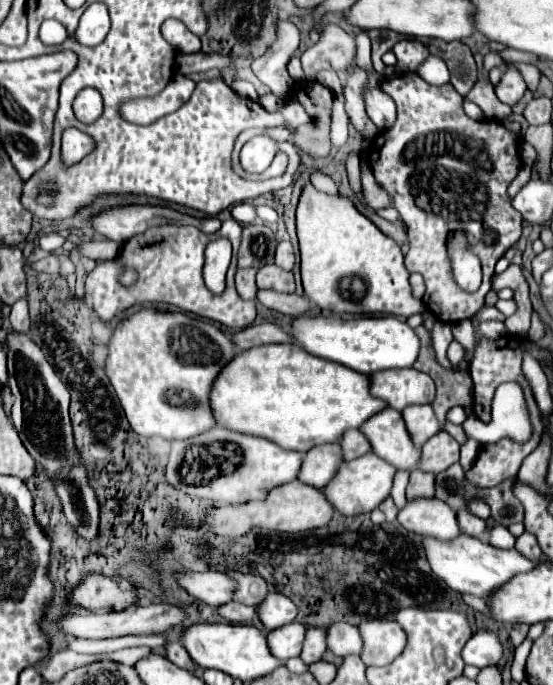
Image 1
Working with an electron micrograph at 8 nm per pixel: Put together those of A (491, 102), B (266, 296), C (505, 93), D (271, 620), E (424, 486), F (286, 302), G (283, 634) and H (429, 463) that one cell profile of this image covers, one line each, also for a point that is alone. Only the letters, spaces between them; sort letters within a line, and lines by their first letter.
A
B F
C
D
E
G
H

